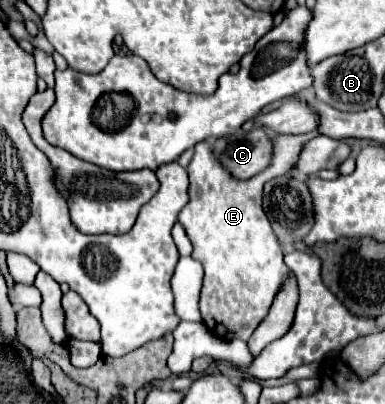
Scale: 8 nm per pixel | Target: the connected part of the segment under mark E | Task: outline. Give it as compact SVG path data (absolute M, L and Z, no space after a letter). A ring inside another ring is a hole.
M318 133L276 135L272 169L264 169L246 181L228 177L212 155L208 141L196 145L194 157L188 165L190 201L180 211L178 221L194 245L192 257L204 267L204 285L200 291L202 321L208 331L220 335L222 339L248 341L260 321L268 315L276 293L290 277L290 269L282 261L280 243L262 211L262 187L270 179L286 175L298 157L302 143L314 135Z

